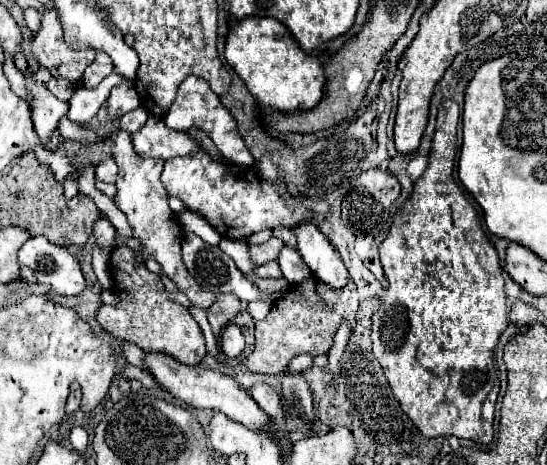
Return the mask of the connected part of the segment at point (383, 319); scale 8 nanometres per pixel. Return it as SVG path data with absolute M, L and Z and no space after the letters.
M444 101L440 105L428 167L422 173L422 177L414 183L412 195L402 203L400 211L394 215L392 227L390 227L386 239L378 247L380 261L382 261L382 267L384 267L384 273L386 273L386 279L388 279L390 285L384 291L384 297L382 297L382 307L384 309L378 309L372 315L372 349L374 349L376 359L384 367L384 375L386 375L386 379L392 387L392 393L398 399L402 411L412 419L412 423L418 427L418 431L424 437L456 435L456 437L464 437L464 439L472 439L472 441L478 441L482 445L488 445L494 437L494 427L492 427L494 417L482 417L482 405L484 405L486 397L490 395L490 391L494 389L494 385L498 381L498 369L494 365L494 349L496 349L496 343L498 343L502 331L508 325L508 307L506 307L506 301L504 301L504 279L502 279L502 269L500 269L500 263L498 263L498 253L496 253L494 245L490 243L490 239L486 237L486 233L482 231L482 225L478 221L478 215L476 215L474 207L470 205L470 201L466 199L466 195L462 193L462 189L454 181L454 159L456 159L456 151L458 151L458 139L456 139L458 117L460 117L460 109L458 109L456 101Z

